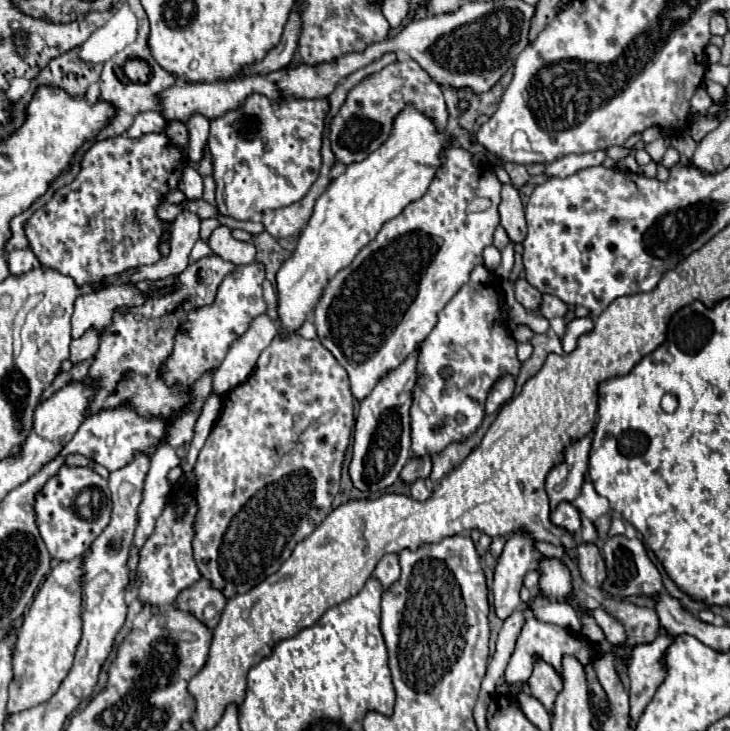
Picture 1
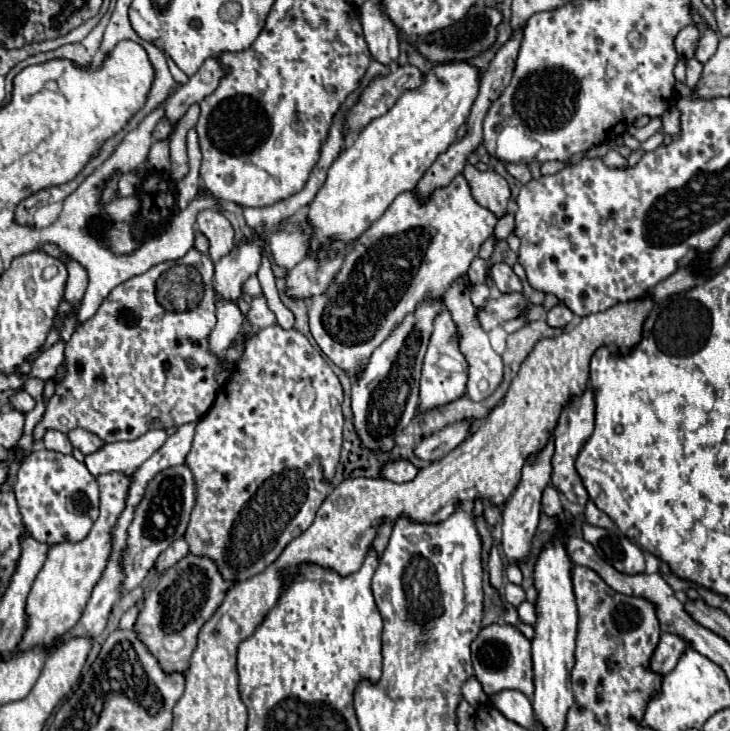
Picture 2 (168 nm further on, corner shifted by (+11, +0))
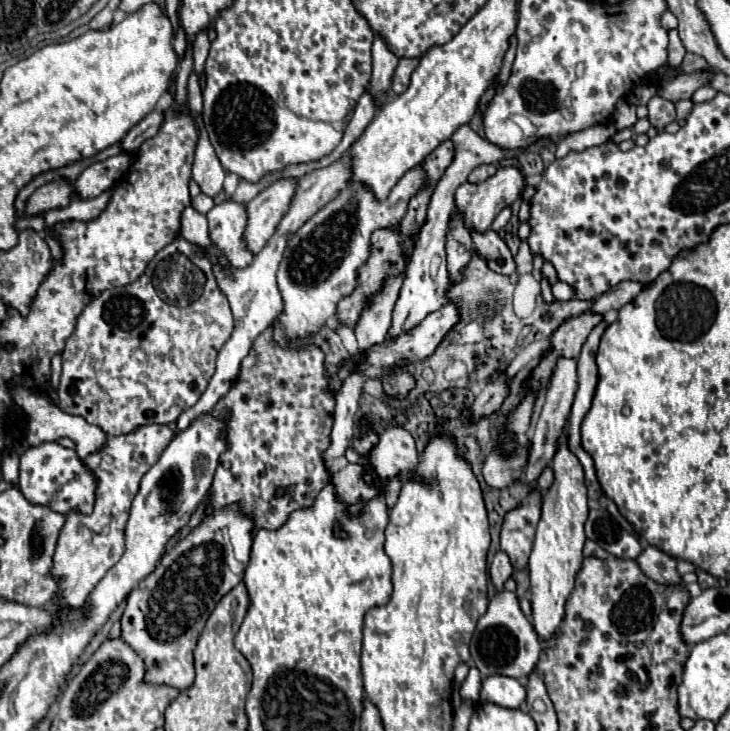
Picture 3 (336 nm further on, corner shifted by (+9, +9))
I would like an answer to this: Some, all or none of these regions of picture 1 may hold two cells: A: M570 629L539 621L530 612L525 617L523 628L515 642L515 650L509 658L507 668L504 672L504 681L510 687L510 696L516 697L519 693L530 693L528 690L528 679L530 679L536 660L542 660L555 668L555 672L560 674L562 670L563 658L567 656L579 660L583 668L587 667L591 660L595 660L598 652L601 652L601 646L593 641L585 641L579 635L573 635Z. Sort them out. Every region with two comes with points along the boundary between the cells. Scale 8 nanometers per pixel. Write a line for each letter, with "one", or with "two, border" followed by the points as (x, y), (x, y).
A: one

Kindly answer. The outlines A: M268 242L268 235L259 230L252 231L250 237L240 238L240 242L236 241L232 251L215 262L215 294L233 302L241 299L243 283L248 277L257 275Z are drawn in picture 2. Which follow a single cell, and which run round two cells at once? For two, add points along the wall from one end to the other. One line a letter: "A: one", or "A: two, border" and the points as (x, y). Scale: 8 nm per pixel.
A: one

